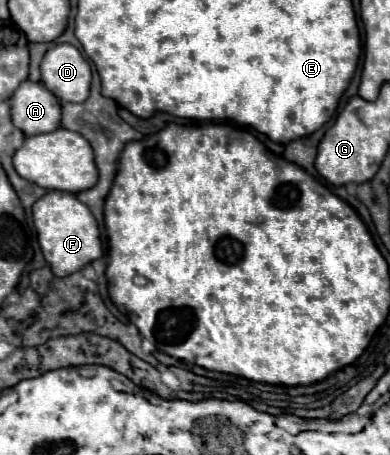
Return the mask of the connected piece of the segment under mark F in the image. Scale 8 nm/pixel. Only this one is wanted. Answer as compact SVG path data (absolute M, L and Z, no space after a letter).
M51 190L43 198L39 198L33 204L33 220L37 228L37 238L39 246L43 250L45 260L49 262L53 274L57 276L69 276L89 262L97 260L103 256L103 246L99 238L99 226L89 212L89 208L77 200L75 194L71 192L59 192Z

